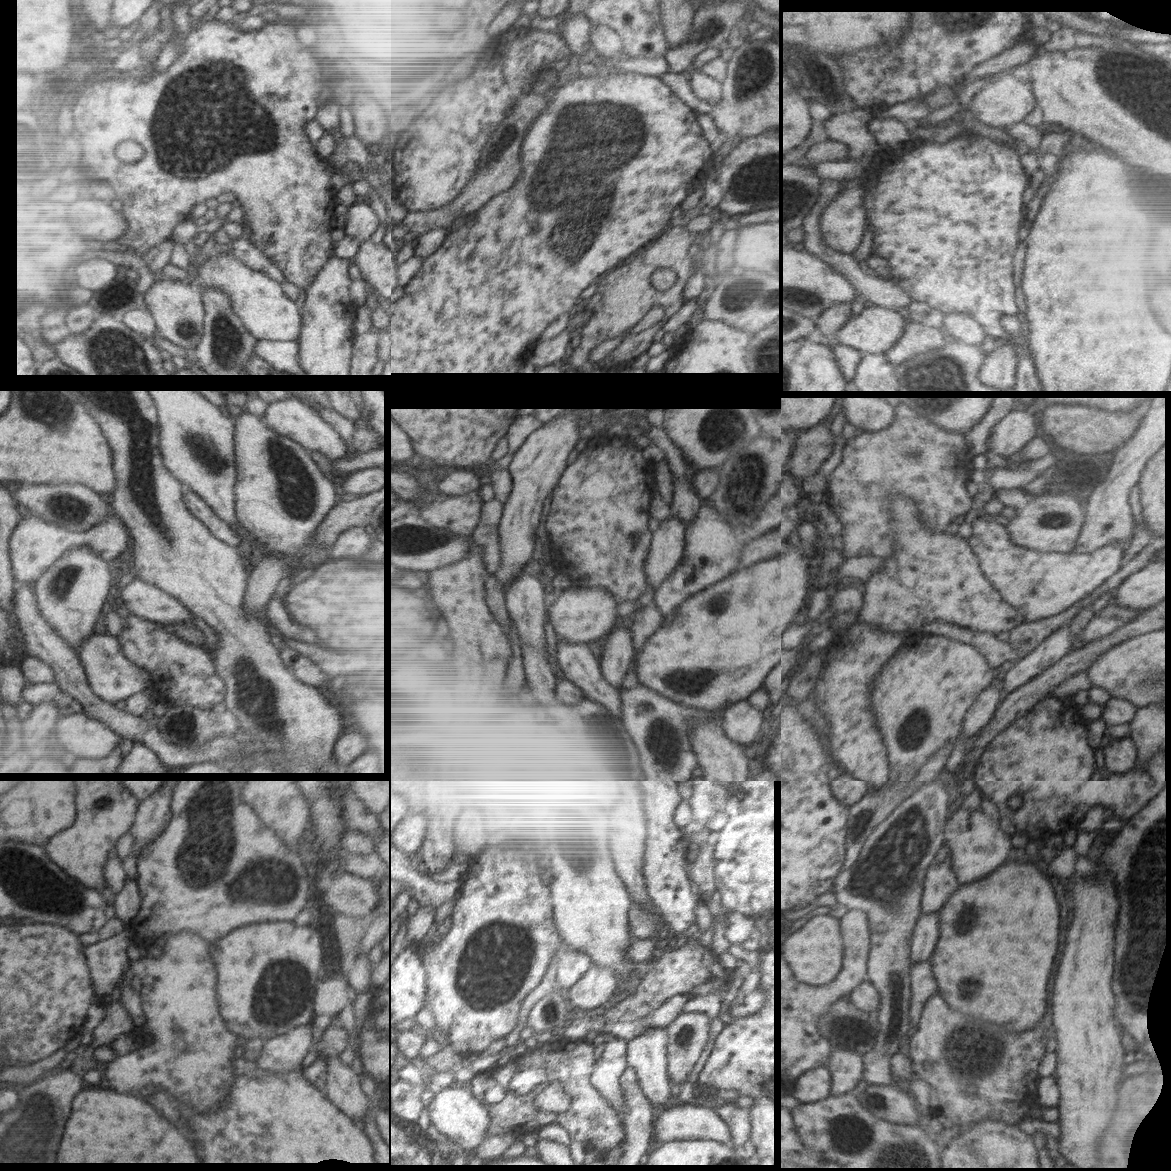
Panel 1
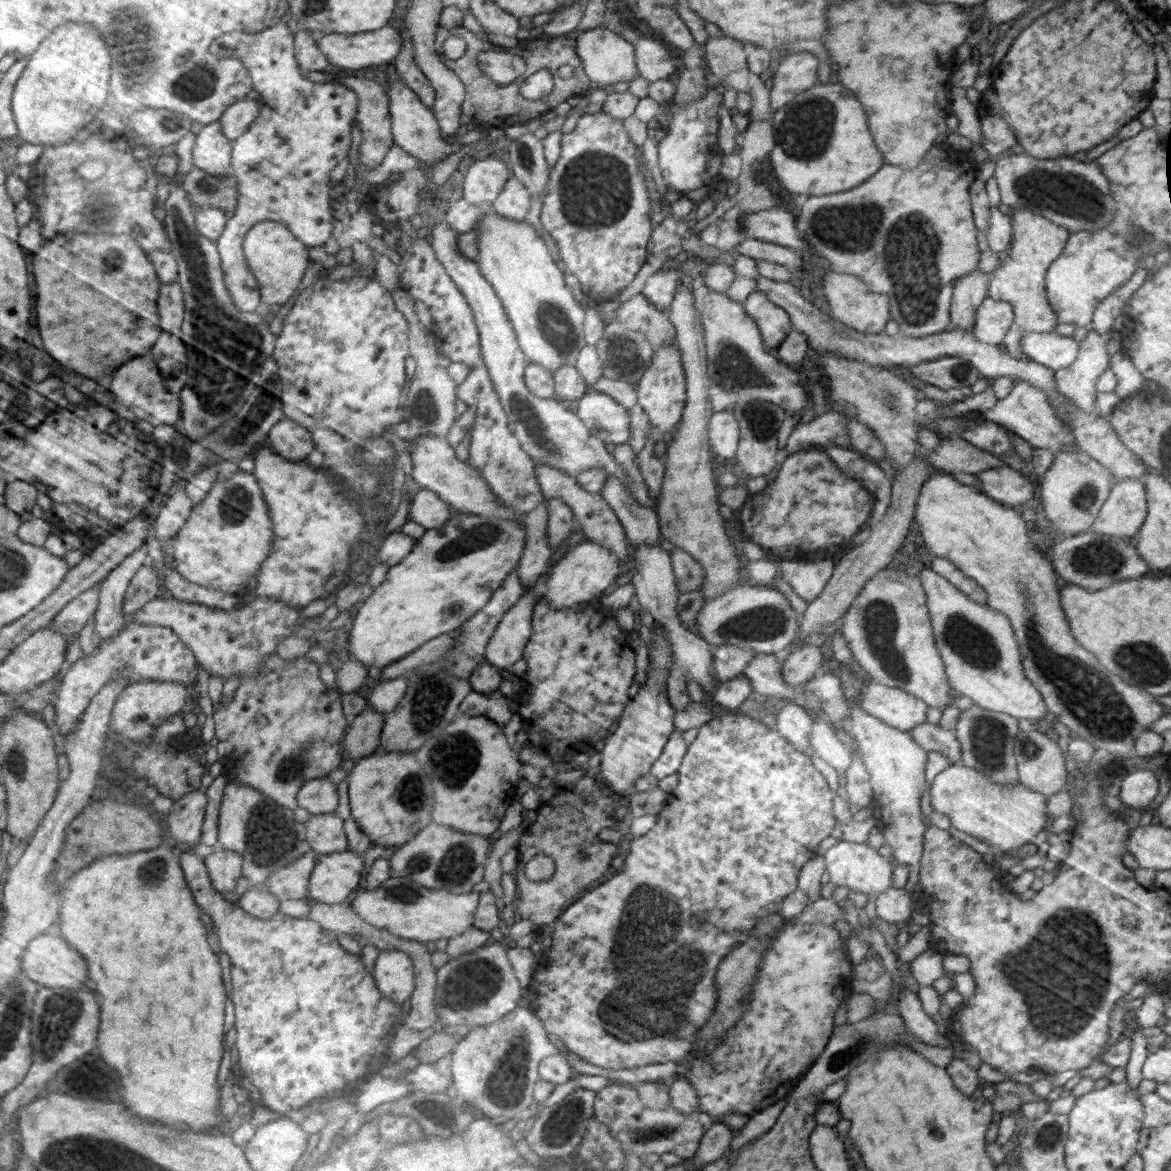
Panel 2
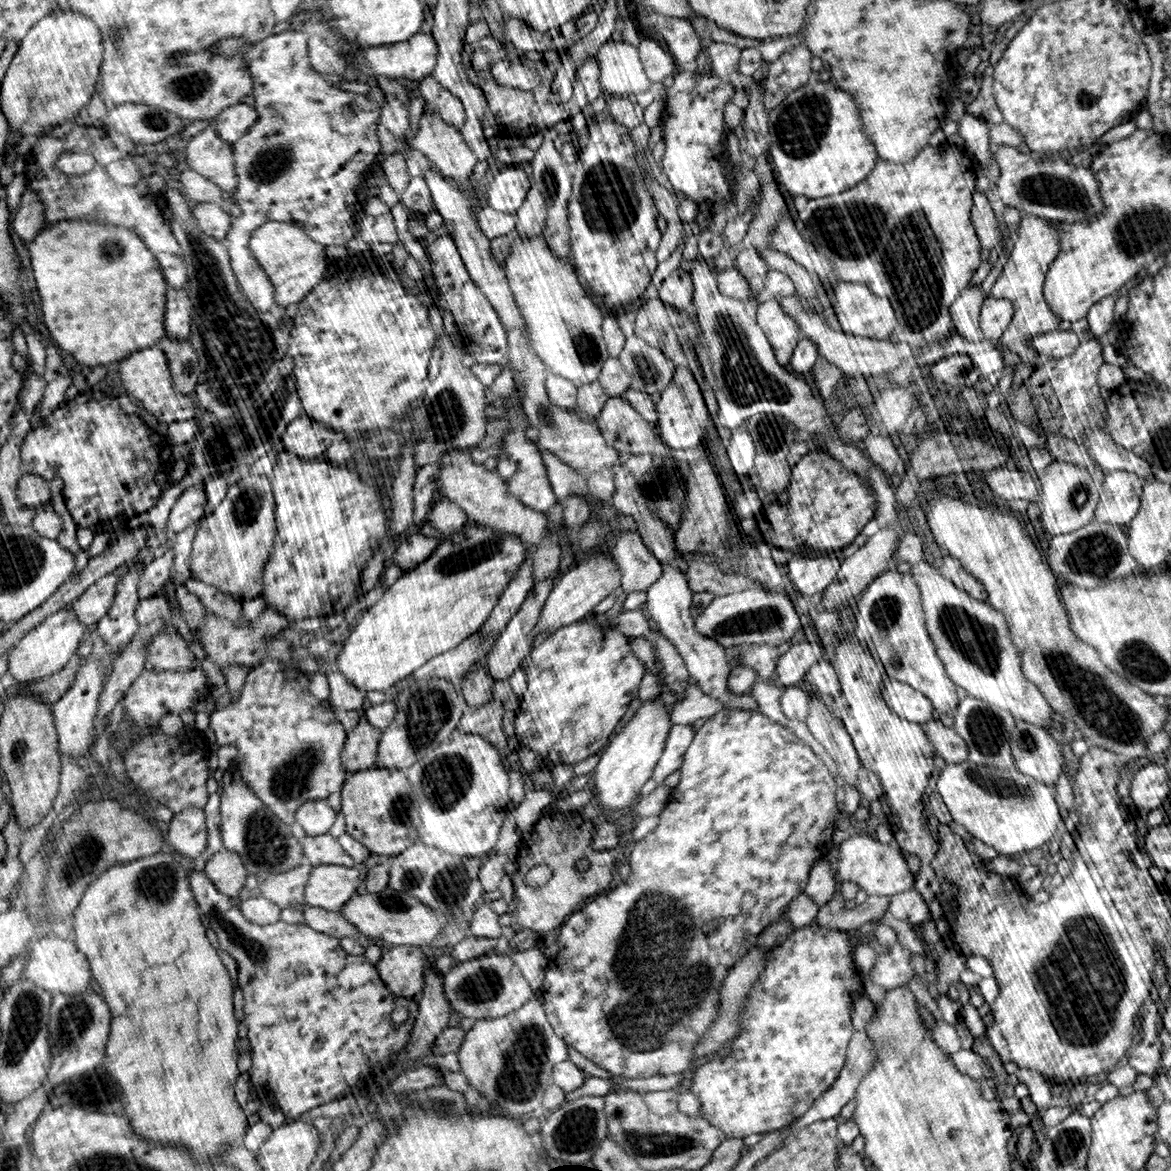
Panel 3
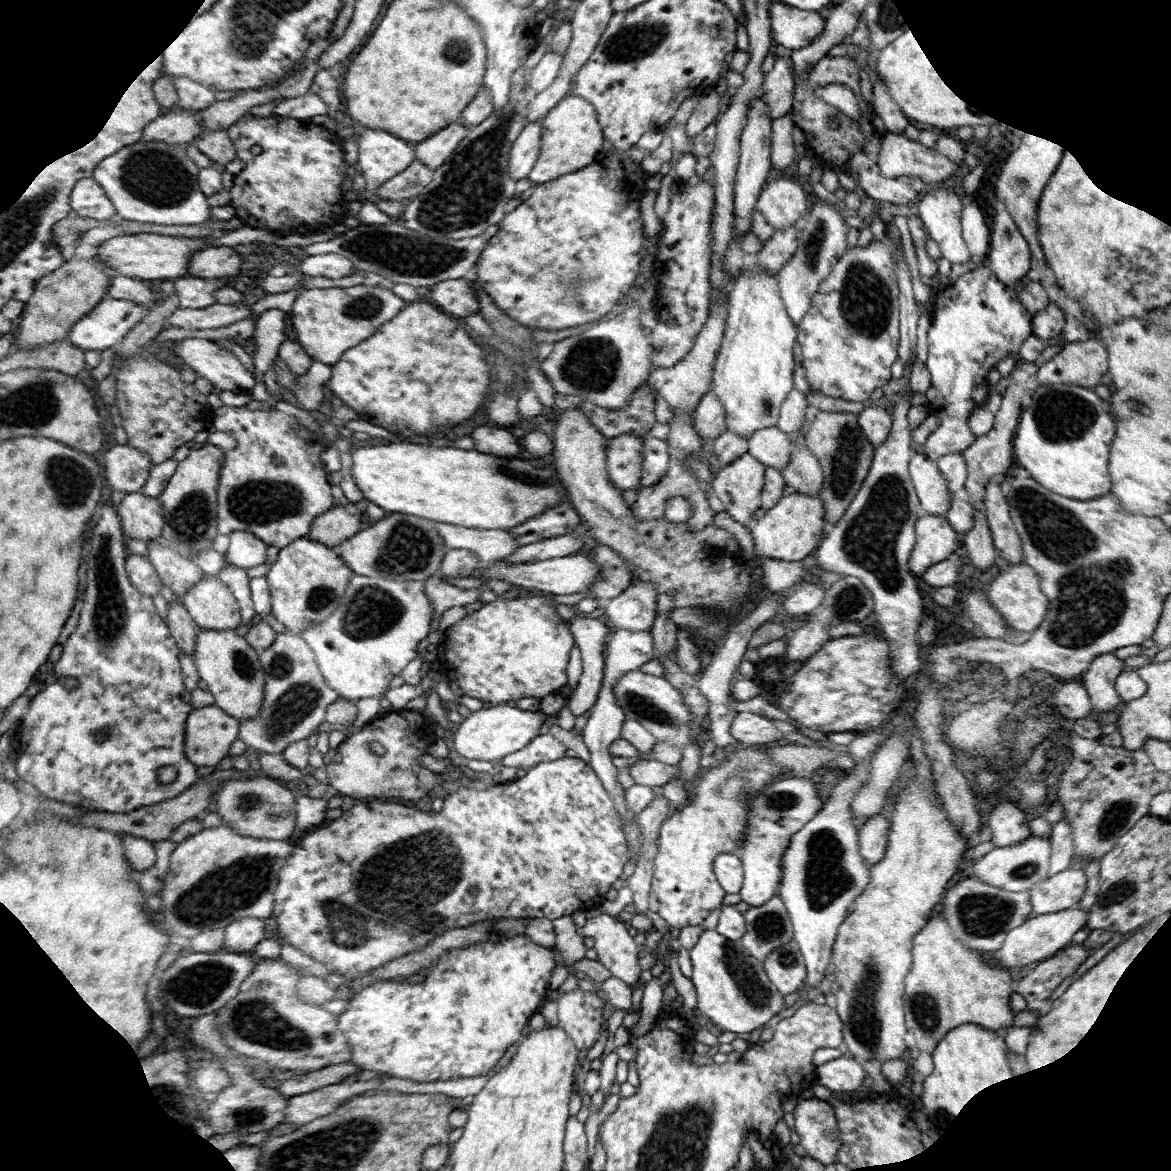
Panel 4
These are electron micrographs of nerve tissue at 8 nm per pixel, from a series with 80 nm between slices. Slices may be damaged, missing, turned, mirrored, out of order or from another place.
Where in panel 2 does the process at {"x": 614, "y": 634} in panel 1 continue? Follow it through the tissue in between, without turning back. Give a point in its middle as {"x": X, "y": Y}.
{"x": 561, "y": 523}

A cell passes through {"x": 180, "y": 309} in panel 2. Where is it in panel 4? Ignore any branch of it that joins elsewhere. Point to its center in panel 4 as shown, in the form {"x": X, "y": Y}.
{"x": 432, "y": 152}

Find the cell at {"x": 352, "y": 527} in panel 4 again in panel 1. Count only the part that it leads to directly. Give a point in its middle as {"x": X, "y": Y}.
{"x": 814, "y": 444}

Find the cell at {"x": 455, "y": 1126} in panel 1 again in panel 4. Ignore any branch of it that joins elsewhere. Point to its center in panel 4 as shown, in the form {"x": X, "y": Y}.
{"x": 940, "y": 214}

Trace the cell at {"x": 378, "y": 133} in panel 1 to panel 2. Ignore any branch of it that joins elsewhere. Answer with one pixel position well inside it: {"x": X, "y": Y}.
{"x": 914, "y": 1018}

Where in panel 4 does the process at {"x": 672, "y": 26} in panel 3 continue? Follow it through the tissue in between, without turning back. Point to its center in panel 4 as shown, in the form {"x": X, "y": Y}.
{"x": 1009, "y": 253}

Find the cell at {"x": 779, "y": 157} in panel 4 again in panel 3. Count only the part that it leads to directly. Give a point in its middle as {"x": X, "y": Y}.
{"x": 453, "y": 17}

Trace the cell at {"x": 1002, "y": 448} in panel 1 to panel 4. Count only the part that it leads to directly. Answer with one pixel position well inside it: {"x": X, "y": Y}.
{"x": 128, "y": 469}

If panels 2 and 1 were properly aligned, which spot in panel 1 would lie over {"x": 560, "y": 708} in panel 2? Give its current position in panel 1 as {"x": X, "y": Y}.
{"x": 616, "y": 480}

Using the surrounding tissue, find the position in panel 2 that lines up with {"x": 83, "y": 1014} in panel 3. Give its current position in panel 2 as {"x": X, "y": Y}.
{"x": 70, "y": 1003}

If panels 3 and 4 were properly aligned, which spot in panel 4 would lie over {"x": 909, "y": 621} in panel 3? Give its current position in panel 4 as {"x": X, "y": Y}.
{"x": 789, "y": 822}

